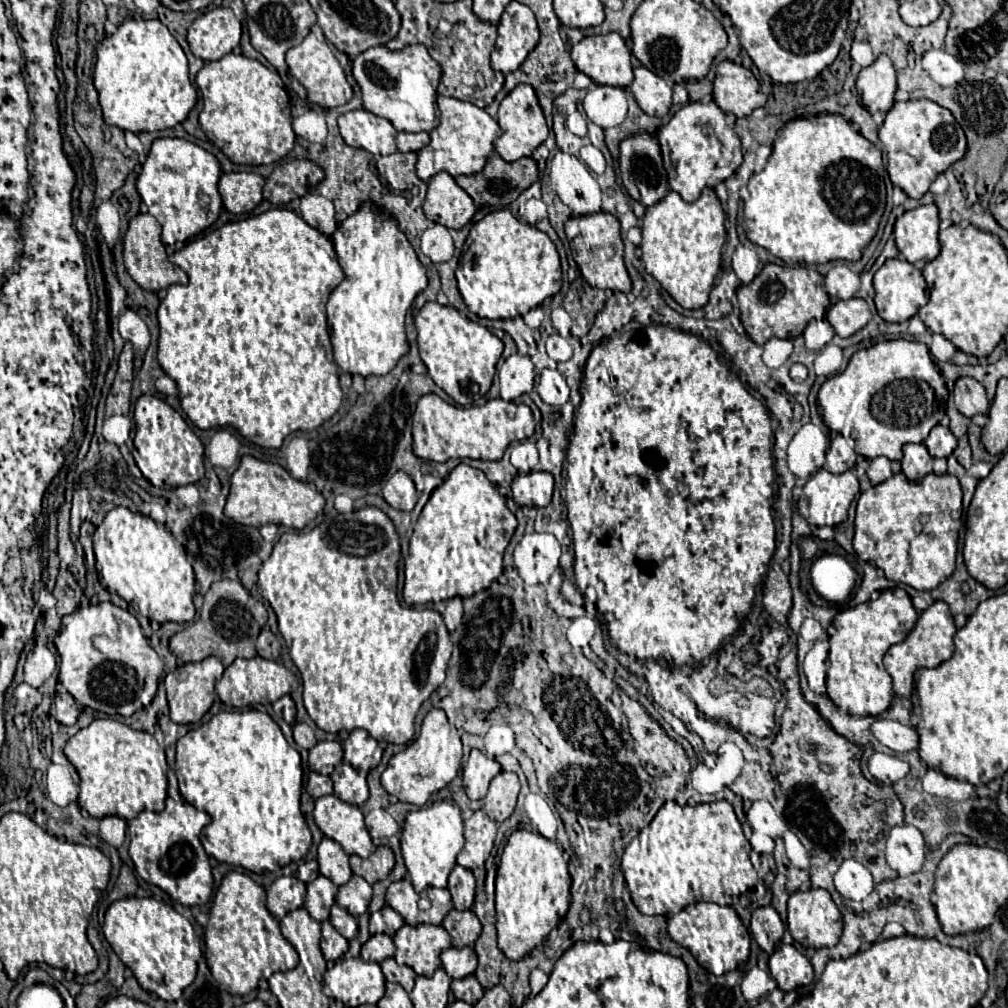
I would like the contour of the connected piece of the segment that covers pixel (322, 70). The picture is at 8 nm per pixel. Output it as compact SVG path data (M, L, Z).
M308 34L302 44L290 48L286 52L286 64L290 66L292 76L308 90L308 102L318 104L322 108L334 108L334 106L344 106L346 102L352 100L352 86L346 80L346 74L328 48L324 40L320 40L316 34Z

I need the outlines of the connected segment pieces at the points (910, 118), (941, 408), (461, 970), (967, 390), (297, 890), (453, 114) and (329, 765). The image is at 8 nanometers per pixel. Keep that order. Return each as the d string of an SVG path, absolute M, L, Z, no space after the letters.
M908 100L894 102L882 128L878 130L882 148L886 154L886 170L894 186L900 186L910 198L922 198L934 178L958 162L966 152L966 138L960 124L950 110L938 106L932 100Z
M880 340L868 348L858 350L844 372L830 376L820 392L818 402L822 408L824 424L842 434L844 438L852 438L856 442L856 454L866 458L886 456L888 460L902 460L902 446L908 442L922 442L928 432L946 418L946 402L948 388L944 384L942 374L930 358L930 350L926 344L918 340Z
M448 948L440 960L450 978L466 978L476 970L476 954L472 948Z
M958 378L954 388L954 402L956 408L966 416L972 418L976 414L988 414L988 398L986 390L974 378Z
M282 876L268 888L268 912L280 920L290 910L300 908L304 896L306 896L306 884L302 884L294 876L290 878Z
M438 96L438 108L440 108L440 124L430 132L430 144L418 152L416 162L416 174L420 180L428 182L438 172L448 172L450 176L460 174L476 174L484 168L488 156L494 152L494 140L500 136L498 122L482 108L474 106L472 102L462 102L456 98Z
M318 742L310 750L308 766L318 774L332 774L332 770L342 762L342 746L338 742Z

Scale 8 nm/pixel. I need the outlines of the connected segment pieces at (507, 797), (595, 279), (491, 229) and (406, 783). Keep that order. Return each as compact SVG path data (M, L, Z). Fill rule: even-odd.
M500 772L492 782L490 790L484 798L484 810L494 822L504 822L508 816L512 816L516 798L520 792L520 782L514 772Z
M596 212L590 216L572 216L566 226L566 236L570 240L570 248L572 248L572 256L584 276L584 280L594 286L594 288L610 288L610 290L620 290L620 292L628 292L630 290L630 276L626 272L622 254L624 254L624 246L622 246L622 236L620 236L620 222L614 214L608 212Z
M496 210L472 226L456 268L456 280L470 312L488 320L508 320L524 316L560 292L560 256L548 234L522 224L510 210Z
M432 708L422 722L420 736L388 762L386 770L382 772L382 786L400 802L424 806L434 792L446 788L458 776L462 757L463 745L459 731L448 724L444 710Z

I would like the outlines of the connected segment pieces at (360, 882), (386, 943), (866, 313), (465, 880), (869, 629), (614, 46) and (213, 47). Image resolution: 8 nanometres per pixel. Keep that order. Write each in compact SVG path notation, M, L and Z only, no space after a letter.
M352 876L350 882L340 886L336 894L336 902L356 918L368 910L370 900L372 900L372 886L360 876Z
M376 934L376 936L370 936L370 940L362 946L362 952L360 952L360 958L366 960L366 962L382 962L386 958L392 958L394 956L394 942L390 936L386 934Z
M850 298L850 300L838 300L828 310L826 318L838 336L848 338L858 330L862 330L872 320L872 314L862 298Z
M456 866L448 878L448 890L456 910L470 910L474 904L474 876L470 870Z
M900 586L884 590L880 598L858 604L854 608L846 608L834 616L834 632L830 636L826 672L826 692L838 708L854 716L880 716L888 710L894 698L894 690L892 678L884 670L882 658L892 644L898 644L908 636L916 620L918 612L912 606L912 600L906 590Z
M616 32L582 38L572 46L570 58L578 72L586 74L598 84L626 88L634 78L630 66L632 54L624 38Z
M214 8L192 22L188 28L188 44L196 58L220 60L230 54L242 35L242 23L230 8Z

